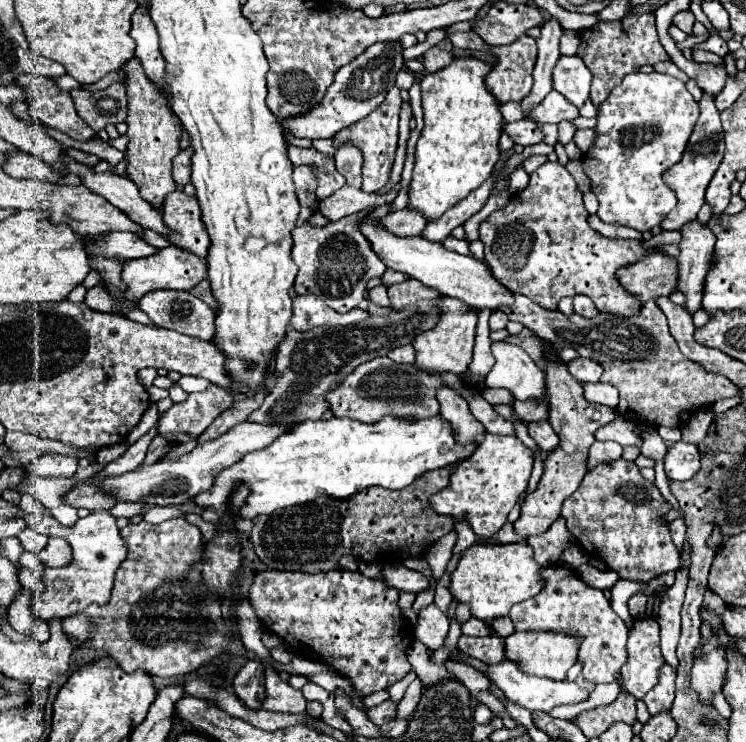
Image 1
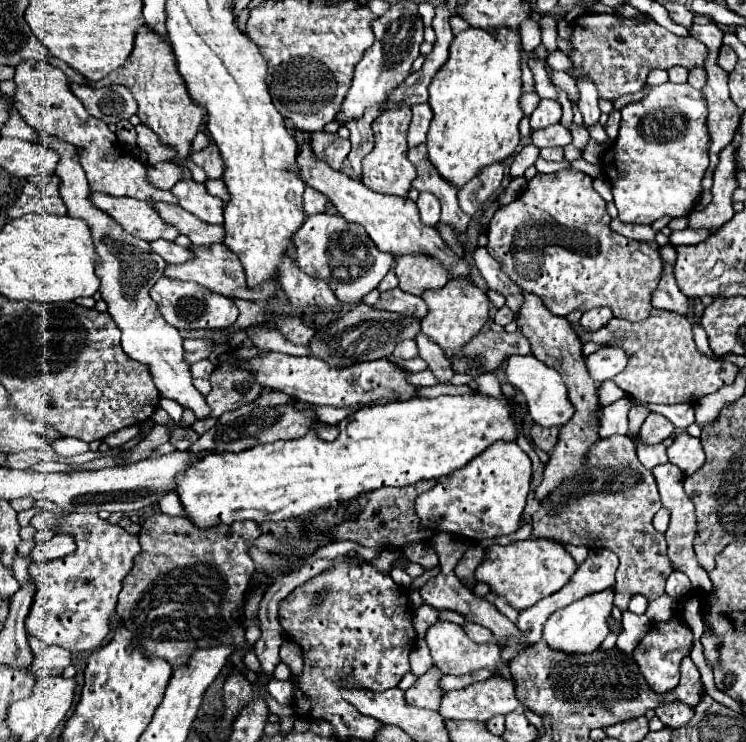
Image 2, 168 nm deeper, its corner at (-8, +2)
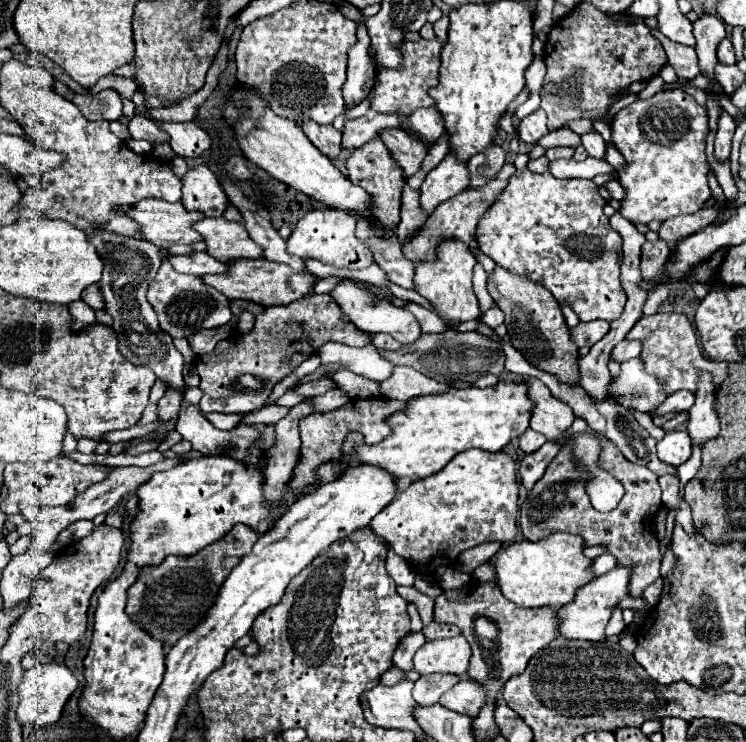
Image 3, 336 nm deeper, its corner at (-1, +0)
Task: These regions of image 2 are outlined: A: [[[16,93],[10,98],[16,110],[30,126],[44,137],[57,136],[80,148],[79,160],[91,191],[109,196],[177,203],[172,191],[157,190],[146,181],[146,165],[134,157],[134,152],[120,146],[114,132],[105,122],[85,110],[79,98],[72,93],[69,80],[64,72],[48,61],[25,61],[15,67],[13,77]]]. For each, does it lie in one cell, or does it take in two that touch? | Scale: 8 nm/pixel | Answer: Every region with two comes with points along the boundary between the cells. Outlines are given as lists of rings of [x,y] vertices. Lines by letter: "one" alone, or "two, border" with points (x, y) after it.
A: one

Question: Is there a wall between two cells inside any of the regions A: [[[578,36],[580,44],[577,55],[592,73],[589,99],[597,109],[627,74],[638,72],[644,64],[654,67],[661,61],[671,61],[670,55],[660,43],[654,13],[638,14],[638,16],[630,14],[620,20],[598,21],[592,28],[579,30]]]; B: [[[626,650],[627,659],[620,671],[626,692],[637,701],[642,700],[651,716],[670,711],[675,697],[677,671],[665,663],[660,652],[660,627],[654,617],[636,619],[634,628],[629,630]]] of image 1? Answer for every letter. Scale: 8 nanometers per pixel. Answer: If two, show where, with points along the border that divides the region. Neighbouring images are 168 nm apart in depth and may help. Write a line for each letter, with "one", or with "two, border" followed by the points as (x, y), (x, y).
A: one
B: two, border (665, 663), (659, 669), (658, 681), (641, 699)

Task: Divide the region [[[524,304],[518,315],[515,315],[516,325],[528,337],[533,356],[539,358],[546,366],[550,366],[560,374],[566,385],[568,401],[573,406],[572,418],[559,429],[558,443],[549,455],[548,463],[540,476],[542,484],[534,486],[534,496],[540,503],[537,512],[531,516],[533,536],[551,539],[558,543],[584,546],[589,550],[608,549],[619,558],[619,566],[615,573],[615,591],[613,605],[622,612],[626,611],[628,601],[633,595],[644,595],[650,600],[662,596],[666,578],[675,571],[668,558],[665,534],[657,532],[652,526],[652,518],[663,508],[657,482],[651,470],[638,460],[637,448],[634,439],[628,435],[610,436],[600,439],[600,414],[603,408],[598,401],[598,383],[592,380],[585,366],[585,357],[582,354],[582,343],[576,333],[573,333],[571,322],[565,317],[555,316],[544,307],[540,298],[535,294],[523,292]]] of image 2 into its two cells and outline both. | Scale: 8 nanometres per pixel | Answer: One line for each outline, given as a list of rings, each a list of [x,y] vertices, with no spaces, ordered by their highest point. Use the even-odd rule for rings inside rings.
[[[523,292],[523,295],[525,301],[518,315],[515,315],[516,325],[519,326],[522,334],[528,337],[532,348],[531,354],[560,374],[566,385],[568,401],[573,406],[572,418],[560,427],[558,443],[552,449],[548,463],[545,464],[540,476],[540,478],[544,477],[542,484],[538,487],[534,486],[534,496],[536,500],[542,502],[562,483],[574,478],[577,472],[587,464],[592,446],[600,441],[600,414],[603,413],[603,408],[598,401],[599,385],[588,374],[585,357],[582,354],[582,343],[576,333],[573,333],[571,322],[568,322],[565,317],[552,314],[535,294]]]
[[[628,435],[600,439],[595,446],[592,446],[587,464],[577,472],[576,476],[562,483],[539,504],[537,512],[530,520],[534,537],[551,539],[561,544],[582,545],[589,550],[608,549],[619,558],[613,585],[615,591],[613,605],[622,612],[626,611],[628,601],[633,595],[644,595],[650,601],[665,593],[666,578],[675,569],[668,558],[665,534],[657,532],[652,526],[652,518],[663,506],[656,479],[651,470],[647,470],[638,460],[634,439]]]

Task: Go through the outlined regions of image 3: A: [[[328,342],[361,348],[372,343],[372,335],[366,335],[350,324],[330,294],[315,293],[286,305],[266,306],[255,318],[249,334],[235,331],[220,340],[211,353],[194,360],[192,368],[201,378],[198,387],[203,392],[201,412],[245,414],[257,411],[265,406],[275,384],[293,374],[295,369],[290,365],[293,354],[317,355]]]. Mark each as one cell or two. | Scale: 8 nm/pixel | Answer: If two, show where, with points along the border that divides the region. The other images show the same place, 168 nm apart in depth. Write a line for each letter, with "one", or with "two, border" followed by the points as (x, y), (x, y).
A: one

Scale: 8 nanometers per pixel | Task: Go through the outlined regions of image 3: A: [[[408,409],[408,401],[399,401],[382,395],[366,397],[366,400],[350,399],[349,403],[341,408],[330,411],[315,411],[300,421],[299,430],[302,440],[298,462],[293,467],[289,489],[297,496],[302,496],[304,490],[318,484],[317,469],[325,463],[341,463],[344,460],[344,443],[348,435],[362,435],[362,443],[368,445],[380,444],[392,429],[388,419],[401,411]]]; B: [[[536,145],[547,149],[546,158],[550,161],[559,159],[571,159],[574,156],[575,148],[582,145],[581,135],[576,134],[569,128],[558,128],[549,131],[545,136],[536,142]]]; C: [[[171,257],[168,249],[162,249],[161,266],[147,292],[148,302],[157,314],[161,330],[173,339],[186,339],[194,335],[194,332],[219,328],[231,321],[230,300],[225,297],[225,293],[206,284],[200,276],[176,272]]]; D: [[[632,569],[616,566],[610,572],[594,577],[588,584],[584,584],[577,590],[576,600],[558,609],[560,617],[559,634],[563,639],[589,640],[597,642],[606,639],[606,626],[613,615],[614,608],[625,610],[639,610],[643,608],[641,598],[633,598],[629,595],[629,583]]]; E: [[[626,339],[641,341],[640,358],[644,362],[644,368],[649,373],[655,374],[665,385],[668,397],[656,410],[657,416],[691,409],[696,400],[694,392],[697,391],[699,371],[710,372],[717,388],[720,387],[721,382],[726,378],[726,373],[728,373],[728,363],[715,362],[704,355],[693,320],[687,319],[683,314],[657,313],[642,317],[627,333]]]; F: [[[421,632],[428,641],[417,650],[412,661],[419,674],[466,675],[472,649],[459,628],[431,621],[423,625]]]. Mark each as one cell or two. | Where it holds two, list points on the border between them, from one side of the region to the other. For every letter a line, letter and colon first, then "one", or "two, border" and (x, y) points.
A: one
B: two, border (574, 148), (572, 146), (556, 146), (547, 149)
C: one
D: one
E: two, border (693, 392), (683, 388), (668, 395)
F: two, border (460, 635), (440, 637), (428, 641)

